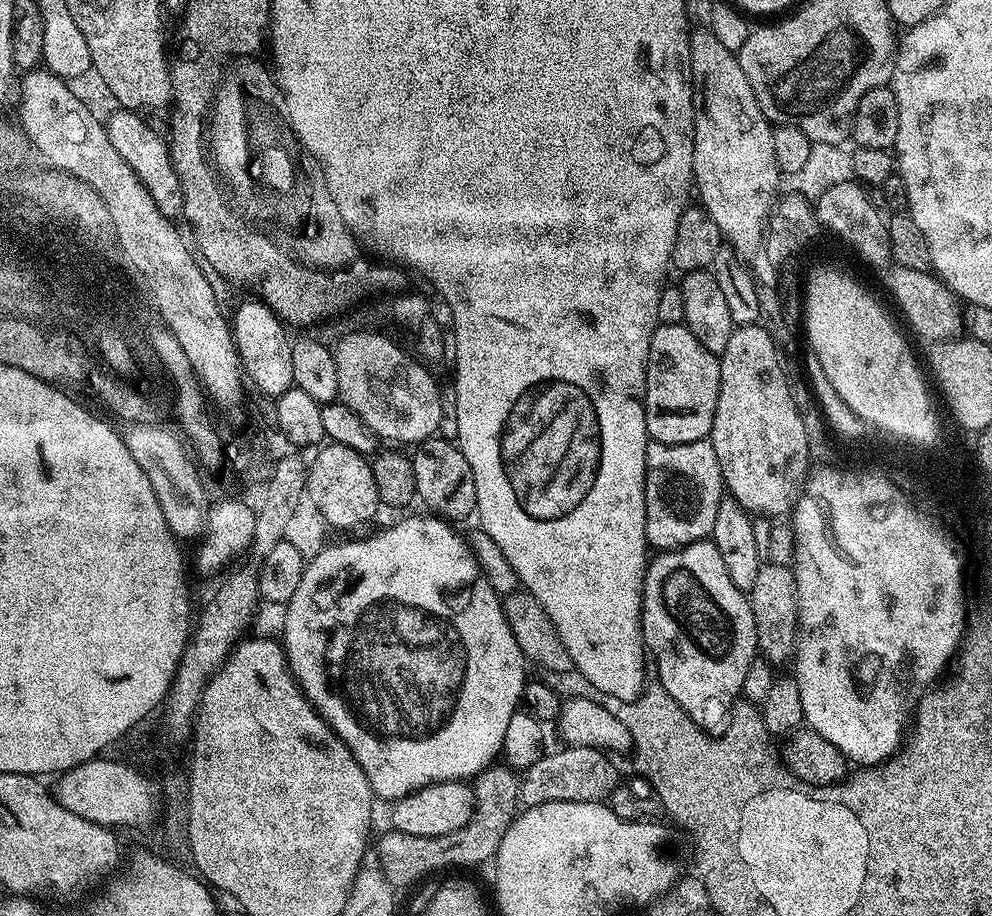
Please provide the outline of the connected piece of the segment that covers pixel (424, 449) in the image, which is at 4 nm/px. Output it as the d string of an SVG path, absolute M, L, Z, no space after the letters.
M433 438L423 440L411 453L410 459L414 478L416 479L416 495L422 501L429 513L449 522L464 520L476 510L476 487L474 474L470 470L470 462L461 454L459 447L448 440Z

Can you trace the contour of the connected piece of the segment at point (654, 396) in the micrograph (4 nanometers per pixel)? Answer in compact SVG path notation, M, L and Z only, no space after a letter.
M657 324L650 338L644 383L644 413L649 437L657 444L685 444L709 439L719 393L718 356L702 346L687 324Z

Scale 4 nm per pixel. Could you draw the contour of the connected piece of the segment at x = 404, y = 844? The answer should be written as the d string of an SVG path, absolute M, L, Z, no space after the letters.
M507 766L486 768L475 777L474 791L476 808L472 811L470 822L462 830L430 838L388 830L377 844L375 841L374 852L376 848L376 856L380 859L376 859L378 867L388 883L397 889L404 888L407 884L415 885L423 881L429 874L436 874L432 872L439 868L468 868L471 864L491 861L495 857L506 830L518 815L520 782L517 773Z

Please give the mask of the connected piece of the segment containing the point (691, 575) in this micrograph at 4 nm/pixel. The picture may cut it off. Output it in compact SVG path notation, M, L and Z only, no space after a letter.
M711 539L699 540L693 544L687 544L684 548L673 548L659 553L660 556L651 561L648 571L644 574L644 597L642 598L642 610L640 611L640 629L644 635L644 647L650 653L650 660L656 663L656 672L658 683L686 710L690 719L700 727L703 732L710 736L720 736L728 728L728 718L731 714L731 708L736 703L738 697L744 691L746 682L746 670L750 670L750 662L758 658L758 649L756 646L756 627L754 626L754 614L748 601L748 597L738 586L734 586L734 581L730 579L730 573L726 571L726 566L722 562L722 554L718 554L718 546L714 546Z

